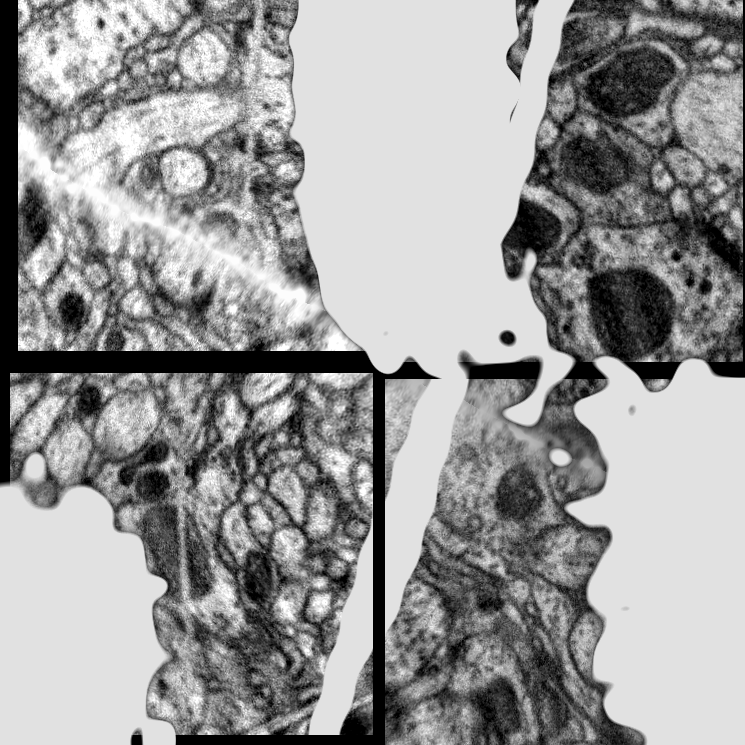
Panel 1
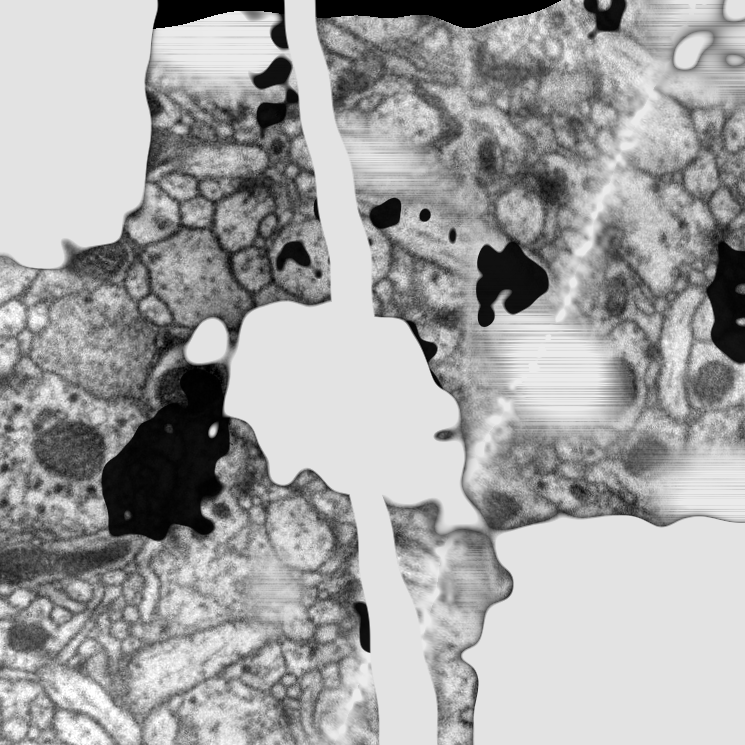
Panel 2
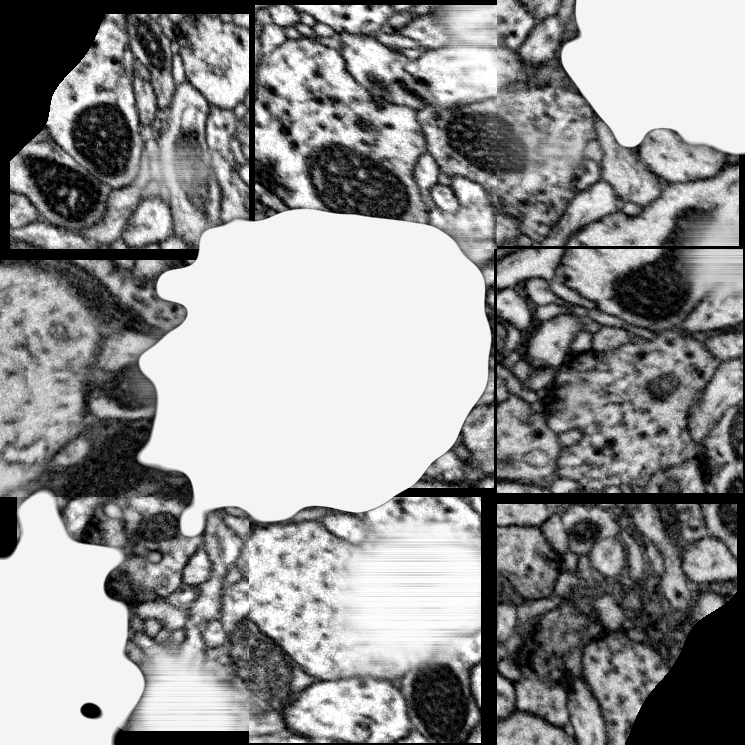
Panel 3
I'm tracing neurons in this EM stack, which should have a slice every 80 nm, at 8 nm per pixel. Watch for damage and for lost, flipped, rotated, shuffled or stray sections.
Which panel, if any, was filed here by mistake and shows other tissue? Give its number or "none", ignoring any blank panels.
3

